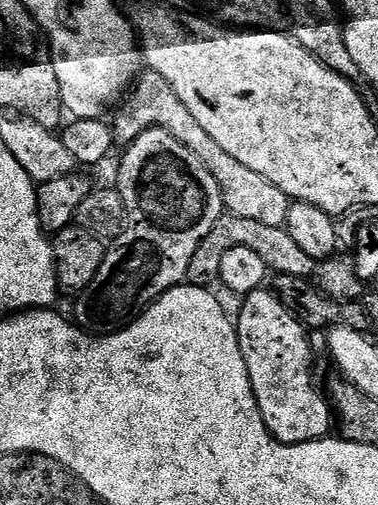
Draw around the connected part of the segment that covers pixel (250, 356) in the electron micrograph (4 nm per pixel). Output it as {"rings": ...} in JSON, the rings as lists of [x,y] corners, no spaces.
{"rings":[[[273,289],[254,290],[241,302],[242,311],[238,318],[236,314],[238,343],[268,432],[278,442],[287,444],[315,442],[327,433],[326,417],[331,417],[332,408],[323,387],[321,390],[314,383],[311,335],[302,322],[280,304]]]}

